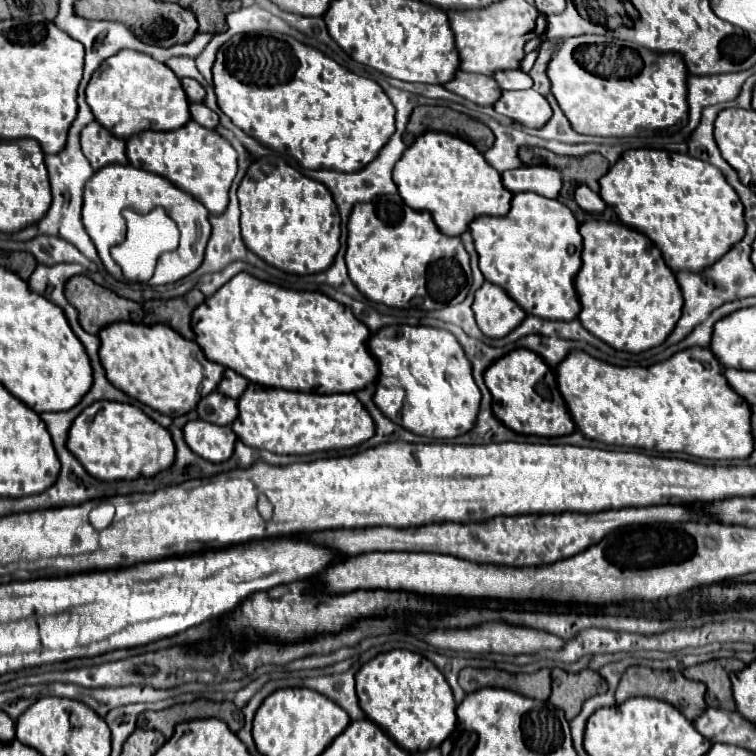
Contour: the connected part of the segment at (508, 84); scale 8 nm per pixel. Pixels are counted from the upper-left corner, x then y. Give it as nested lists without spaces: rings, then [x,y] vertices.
[[[519,69],[515,71],[495,71],[493,79],[499,83],[501,89],[511,91],[511,89],[529,89],[533,85],[531,77]]]

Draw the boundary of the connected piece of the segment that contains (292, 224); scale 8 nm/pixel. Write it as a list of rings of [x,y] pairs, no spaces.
[[[261,157],[251,163],[237,197],[241,203],[241,237],[269,265],[295,275],[321,273],[339,251],[341,223],[335,201],[323,183],[307,179],[283,157]]]

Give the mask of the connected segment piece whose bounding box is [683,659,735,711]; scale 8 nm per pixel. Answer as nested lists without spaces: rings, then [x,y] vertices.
[[[713,659],[709,663],[687,667],[687,669],[683,669],[683,675],[687,679],[701,681],[707,685],[707,693],[705,693],[707,705],[735,711],[735,701],[731,695],[731,681],[729,681],[729,675],[723,669],[721,661]]]

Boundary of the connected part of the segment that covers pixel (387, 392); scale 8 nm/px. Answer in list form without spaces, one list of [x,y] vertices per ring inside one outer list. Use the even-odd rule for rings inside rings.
[[[395,325],[377,331],[369,339],[369,349],[379,361],[375,403],[383,411],[383,415],[387,415],[393,423],[399,423],[401,427],[407,427],[415,435],[423,435],[431,439],[453,439],[457,435],[471,431],[479,413],[481,391],[471,375],[471,363],[453,333],[435,327]]]

